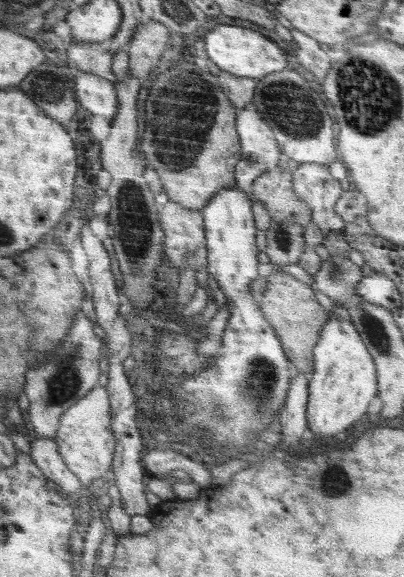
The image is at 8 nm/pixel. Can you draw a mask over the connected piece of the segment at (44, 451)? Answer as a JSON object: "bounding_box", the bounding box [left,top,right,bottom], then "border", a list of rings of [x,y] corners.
{"bounding_box":[30,437,81,500],"border":[[[36,437],[31,443],[30,454],[38,468],[44,471],[52,482],[60,486],[64,494],[69,494],[75,500],[80,496],[81,481],[73,471],[66,467],[54,437]]]}

